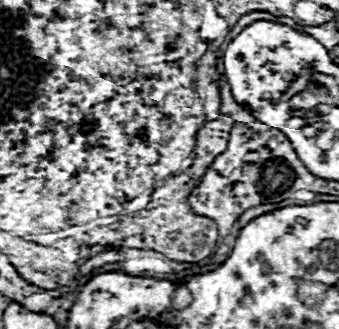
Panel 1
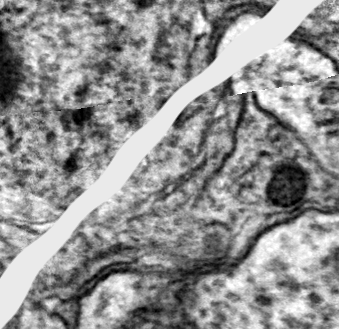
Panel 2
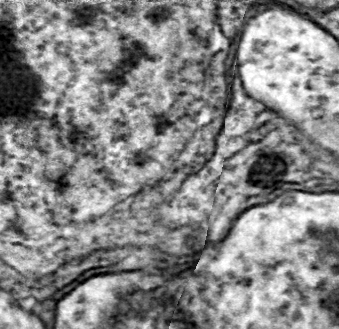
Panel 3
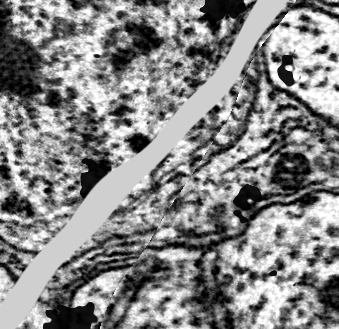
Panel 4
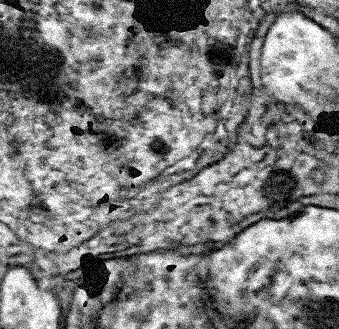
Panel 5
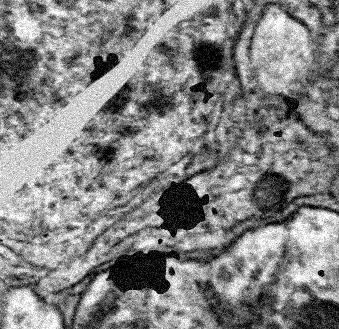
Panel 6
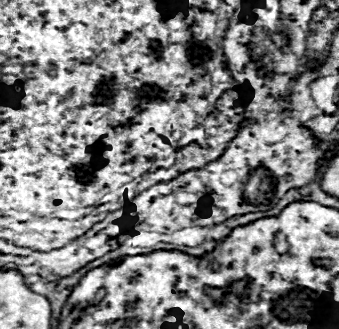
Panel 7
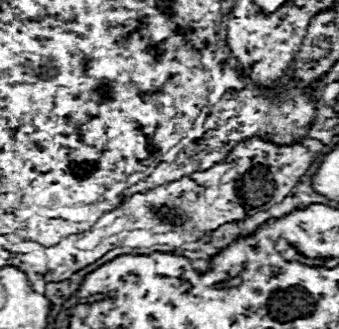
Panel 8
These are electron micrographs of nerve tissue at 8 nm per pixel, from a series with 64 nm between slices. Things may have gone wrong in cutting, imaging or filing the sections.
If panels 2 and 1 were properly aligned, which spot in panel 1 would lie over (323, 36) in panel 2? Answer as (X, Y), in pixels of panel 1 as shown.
(315, 20)

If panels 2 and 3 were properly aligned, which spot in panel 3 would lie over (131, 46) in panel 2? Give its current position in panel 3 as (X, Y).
(146, 61)

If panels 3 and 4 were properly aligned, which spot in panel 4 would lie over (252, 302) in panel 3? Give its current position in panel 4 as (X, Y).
(267, 296)

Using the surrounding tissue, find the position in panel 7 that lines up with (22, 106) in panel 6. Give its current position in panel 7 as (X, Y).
(27, 119)

